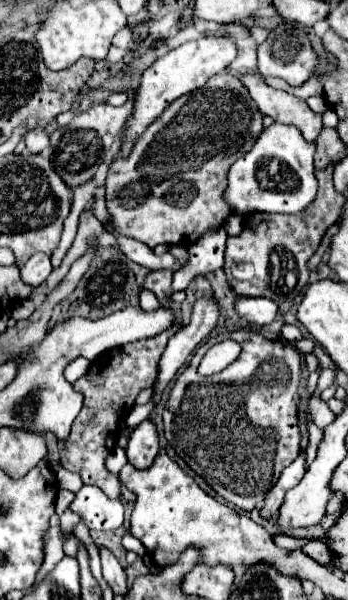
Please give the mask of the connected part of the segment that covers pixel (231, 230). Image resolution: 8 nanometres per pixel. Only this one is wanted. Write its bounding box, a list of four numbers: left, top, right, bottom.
[223,214,243,236]

